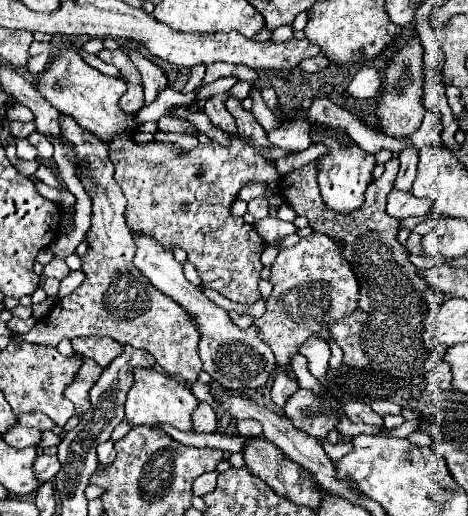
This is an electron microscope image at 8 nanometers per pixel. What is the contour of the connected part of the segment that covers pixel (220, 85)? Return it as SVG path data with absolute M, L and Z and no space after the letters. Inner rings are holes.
M223 77L223 79L213 81L211 85L205 85L203 91L201 91L201 99L207 99L209 95L221 95L221 93L225 93L235 81L237 81L235 77Z

